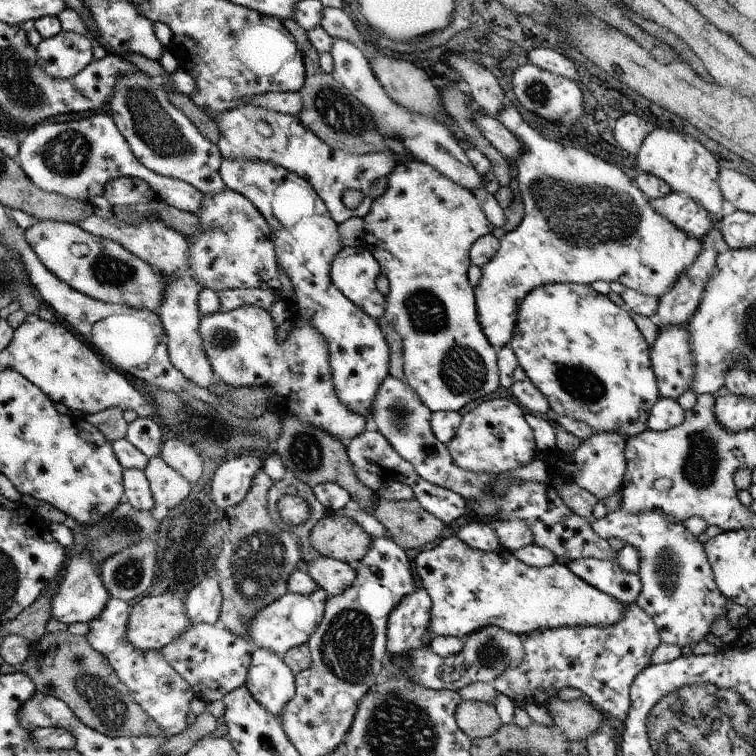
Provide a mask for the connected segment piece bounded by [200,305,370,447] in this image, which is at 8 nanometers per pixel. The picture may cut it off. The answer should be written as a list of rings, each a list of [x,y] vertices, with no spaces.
[[[244,306],[231,311],[220,311],[202,316],[201,337],[213,372],[228,386],[250,388],[262,386],[270,390],[270,411],[279,417],[296,416],[304,424],[312,424],[345,447],[362,436],[369,426],[367,421],[346,408],[334,392],[334,374],[330,368],[330,348],[322,334],[304,318],[293,315],[291,330],[278,340],[278,326],[268,310],[260,306]]]

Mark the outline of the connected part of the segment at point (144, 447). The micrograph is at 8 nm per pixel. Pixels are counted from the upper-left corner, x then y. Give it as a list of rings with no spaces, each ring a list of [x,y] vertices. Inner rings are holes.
[[[137,417],[127,425],[125,438],[148,457],[157,457],[160,454],[162,432],[154,419]]]

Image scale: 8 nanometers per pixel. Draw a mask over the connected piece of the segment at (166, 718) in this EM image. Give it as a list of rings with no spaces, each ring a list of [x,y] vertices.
[[[110,597],[102,614],[90,620],[89,632],[85,636],[94,650],[101,652],[109,659],[118,678],[126,684],[134,699],[142,706],[142,710],[146,710],[146,714],[156,720],[162,732],[169,738],[188,728],[190,700],[192,696],[196,698],[196,694],[190,688],[189,682],[186,682],[186,679],[182,678],[182,675],[166,662],[166,658],[158,650],[142,652],[130,644],[130,640],[126,638],[126,630],[129,629],[129,618],[132,613],[133,607],[130,604]]]

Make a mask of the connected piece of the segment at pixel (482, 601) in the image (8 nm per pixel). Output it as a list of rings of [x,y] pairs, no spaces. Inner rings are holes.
[[[456,535],[448,536],[441,541],[434,548],[420,552],[414,560],[416,574],[422,578],[423,587],[431,598],[430,624],[428,624],[431,639],[446,635],[464,640],[468,634],[484,626],[500,626],[506,632],[521,636],[530,634],[534,630],[549,628],[578,628],[578,626],[608,628],[620,622],[622,610],[628,606],[627,603],[616,600],[614,596],[578,578],[563,562],[556,562],[544,568],[532,568],[520,562],[513,552],[506,549],[482,552],[466,546]]]

